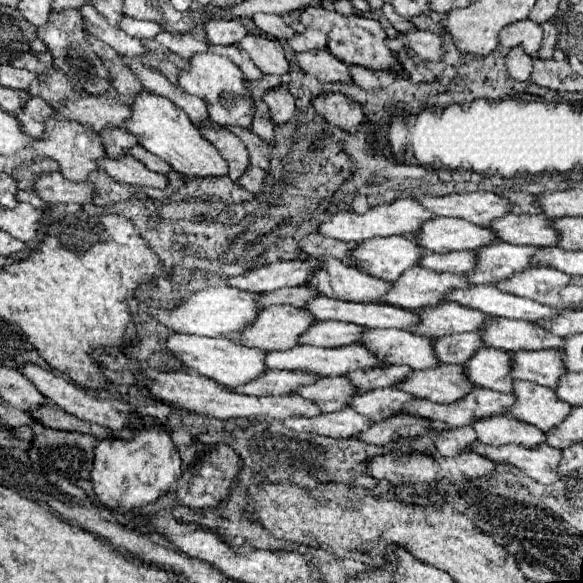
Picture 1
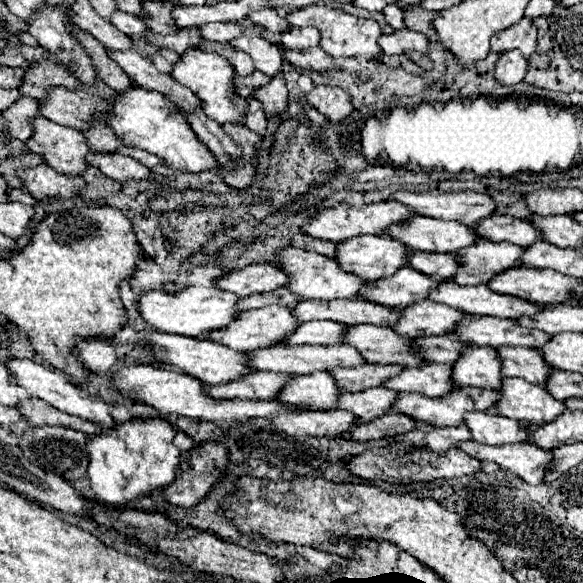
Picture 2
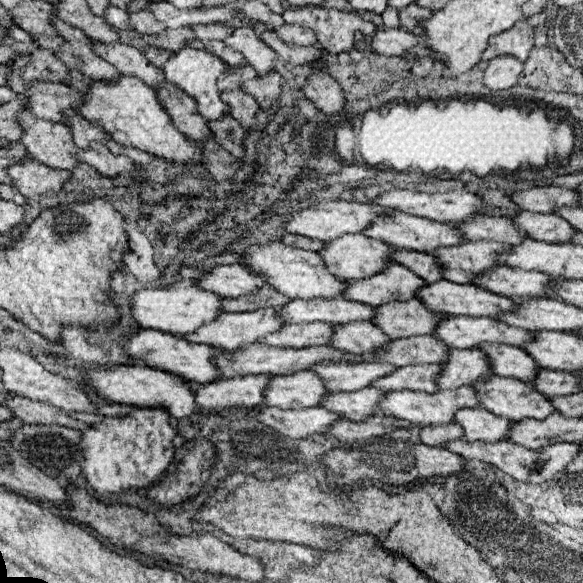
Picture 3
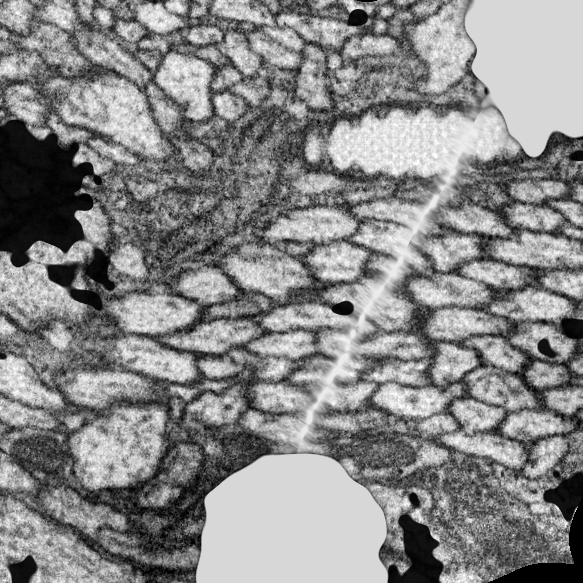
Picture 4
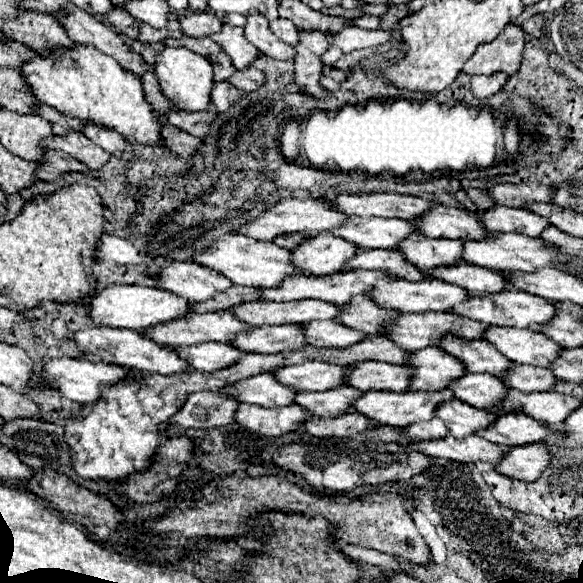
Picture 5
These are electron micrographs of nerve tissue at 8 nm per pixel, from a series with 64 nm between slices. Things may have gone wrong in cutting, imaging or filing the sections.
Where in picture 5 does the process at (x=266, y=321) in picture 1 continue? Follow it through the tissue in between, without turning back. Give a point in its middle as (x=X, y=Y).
(x=214, y=327)

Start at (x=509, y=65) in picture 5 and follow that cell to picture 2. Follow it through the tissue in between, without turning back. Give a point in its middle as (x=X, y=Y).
(x=522, y=37)

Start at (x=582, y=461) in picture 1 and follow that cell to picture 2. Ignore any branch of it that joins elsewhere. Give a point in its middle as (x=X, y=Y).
(x=564, y=457)

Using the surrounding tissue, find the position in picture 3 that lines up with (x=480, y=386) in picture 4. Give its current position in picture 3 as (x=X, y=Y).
(x=476, y=392)

